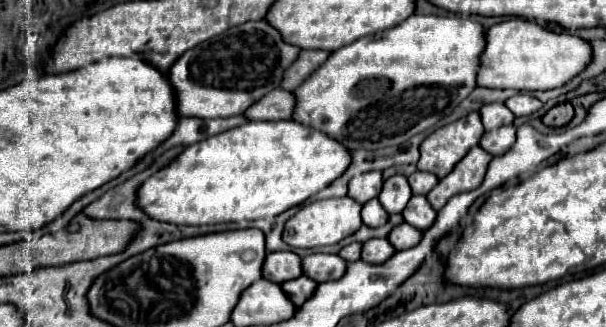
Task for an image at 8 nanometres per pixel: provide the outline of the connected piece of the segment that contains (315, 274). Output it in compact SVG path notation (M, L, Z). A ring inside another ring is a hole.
M310 254L302 260L302 270L308 278L320 282L338 280L344 276L348 262L342 260L338 254Z

